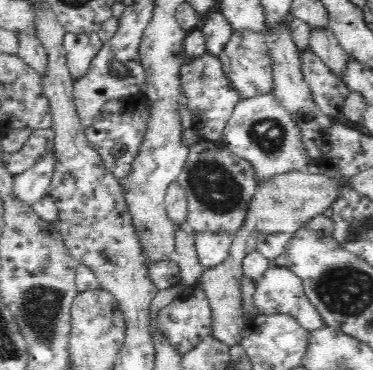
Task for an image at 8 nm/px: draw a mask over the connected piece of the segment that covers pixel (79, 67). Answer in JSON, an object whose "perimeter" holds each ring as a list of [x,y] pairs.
{"perimeter":[[[95,31],[83,34],[66,33],[64,36],[66,63],[74,80],[79,80],[86,73],[103,43]]]}

